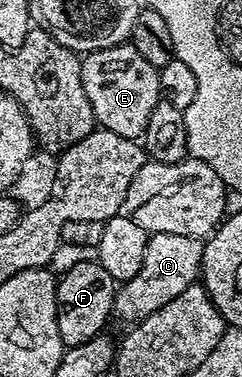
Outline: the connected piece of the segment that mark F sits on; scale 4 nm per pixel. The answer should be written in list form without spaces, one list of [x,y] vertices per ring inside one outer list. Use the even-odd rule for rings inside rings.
[[[97,261],[79,262],[67,270],[57,282],[57,325],[65,348],[74,348],[106,331],[105,323],[113,316],[113,300],[118,285]]]

